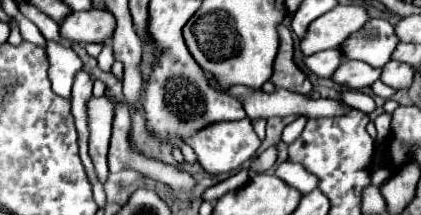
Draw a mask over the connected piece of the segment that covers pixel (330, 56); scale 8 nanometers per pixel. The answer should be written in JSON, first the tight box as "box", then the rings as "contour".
{"box":[305,49,345,77],"contour":[[[329,49],[329,51],[321,51],[317,55],[305,57],[305,67],[319,77],[331,77],[343,59],[345,57],[343,57],[341,49]]]}

